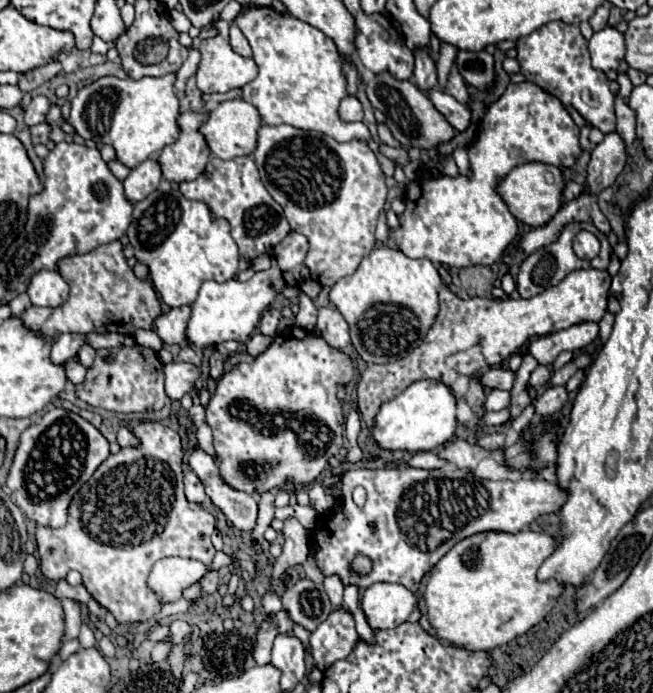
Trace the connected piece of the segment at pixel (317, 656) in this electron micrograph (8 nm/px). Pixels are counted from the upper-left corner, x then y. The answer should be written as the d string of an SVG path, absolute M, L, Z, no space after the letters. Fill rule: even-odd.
M348 610L332 612L310 636L312 658L318 670L326 670L336 660L344 660L358 642L354 618Z

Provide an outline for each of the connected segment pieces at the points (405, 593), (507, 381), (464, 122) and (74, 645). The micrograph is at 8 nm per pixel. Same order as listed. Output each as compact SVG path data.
M372 584L360 606L372 630L390 630L408 620L416 608L416 594L400 584Z
M488 368L488 370L480 372L478 378L486 390L492 390L492 388L512 390L512 384L514 384L514 372L502 370L502 368Z
M436 88L430 90L428 96L430 96L434 108L436 108L458 132L464 132L464 130L470 126L472 116L470 116L470 110L468 110L464 104L460 104L460 102L454 100L450 94L440 92L440 90L436 90Z
M68 640L68 642L64 642L64 644L60 646L60 650L58 650L58 660L60 660L60 662L64 662L70 654L78 652L78 648L80 648L78 640Z

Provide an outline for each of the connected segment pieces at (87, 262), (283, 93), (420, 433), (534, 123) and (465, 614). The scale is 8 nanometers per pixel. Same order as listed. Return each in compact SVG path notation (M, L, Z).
M120 242L100 246L84 256L60 260L60 274L70 286L70 298L60 308L28 308L18 318L24 328L42 336L54 338L64 332L120 332L132 334L136 328L152 328L152 320L162 312L160 300L150 282L142 282L128 266Z
M246 8L236 18L238 28L248 38L254 62L258 64L258 76L242 88L242 100L250 102L264 124L278 126L290 124L300 130L316 130L332 136L336 142L350 142L352 138L360 138L362 142L370 142L370 132L362 122L342 122L338 118L338 104L346 96L346 80L342 76L342 58L334 46L334 42L320 32L318 28L292 18L290 14L278 14L274 8Z
M418 380L400 396L384 402L374 418L370 436L384 450L426 452L448 442L456 432L456 400L448 386L436 380Z
M532 82L510 84L506 94L488 108L480 124L476 142L468 146L470 168L474 176L472 178L464 178L464 176L418 178L410 184L408 194L406 194L406 212L400 216L402 228L390 230L390 236L396 240L398 250L402 250L408 258L428 258L432 262L458 266L458 268L474 266L474 264L482 264L482 266L494 264L518 232L516 218L508 212L506 204L500 200L500 196L494 190L496 182L504 174L508 174L514 166L526 164L526 162L544 162L558 168L572 166L582 150L578 136L580 136L580 128L574 124L574 120L570 118L570 114L564 110L562 102L556 96L542 92L542 88L538 88Z
M520 530L516 534L504 532L480 532L470 538L460 540L426 576L424 586L420 588L420 598L426 608L430 634L438 638L444 646L456 646L464 650L488 652L498 646L508 644L516 636L526 634L534 624L542 622L544 616L556 604L556 598L564 590L554 580L538 582L536 570L540 564L554 552L558 540L544 532Z

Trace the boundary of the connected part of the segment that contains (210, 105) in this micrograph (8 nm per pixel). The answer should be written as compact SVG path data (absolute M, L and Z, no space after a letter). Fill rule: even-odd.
M236 90L236 92L228 92L228 94L203 94L202 97L205 101L205 110L210 111L218 106L218 102L228 100L228 98L236 98L236 96L240 96L240 90Z

